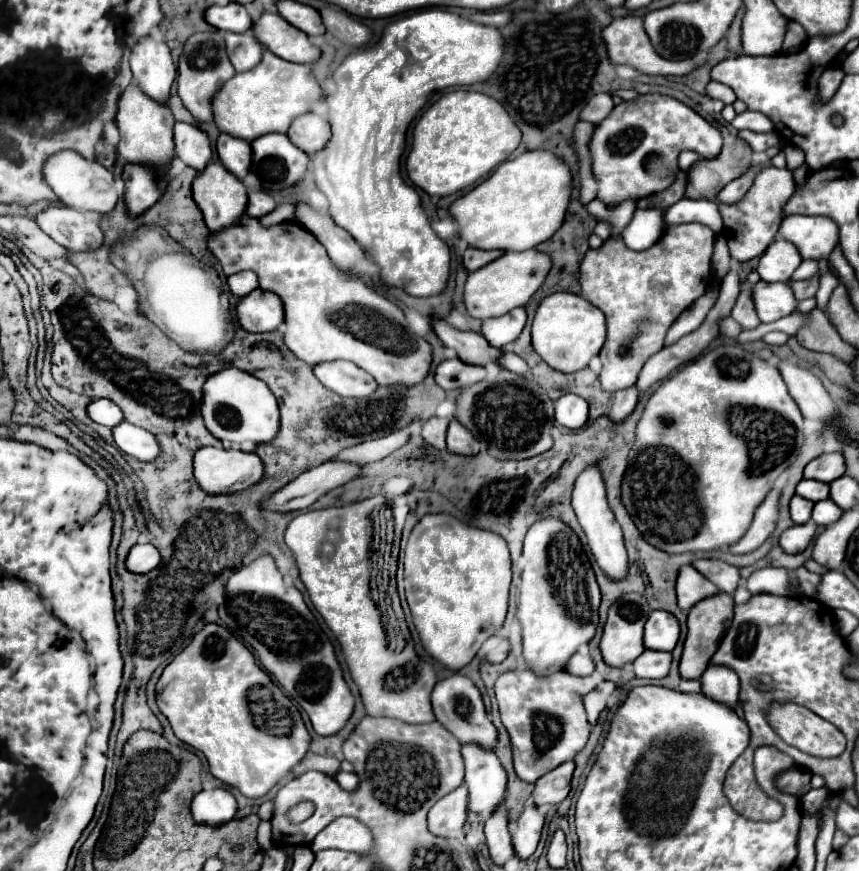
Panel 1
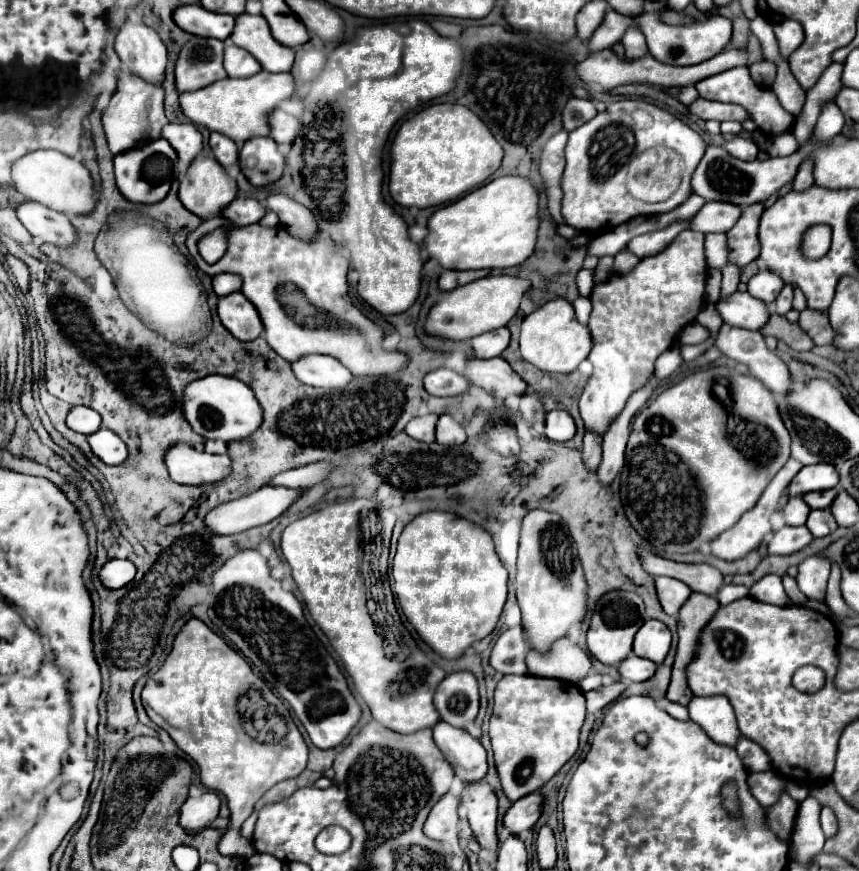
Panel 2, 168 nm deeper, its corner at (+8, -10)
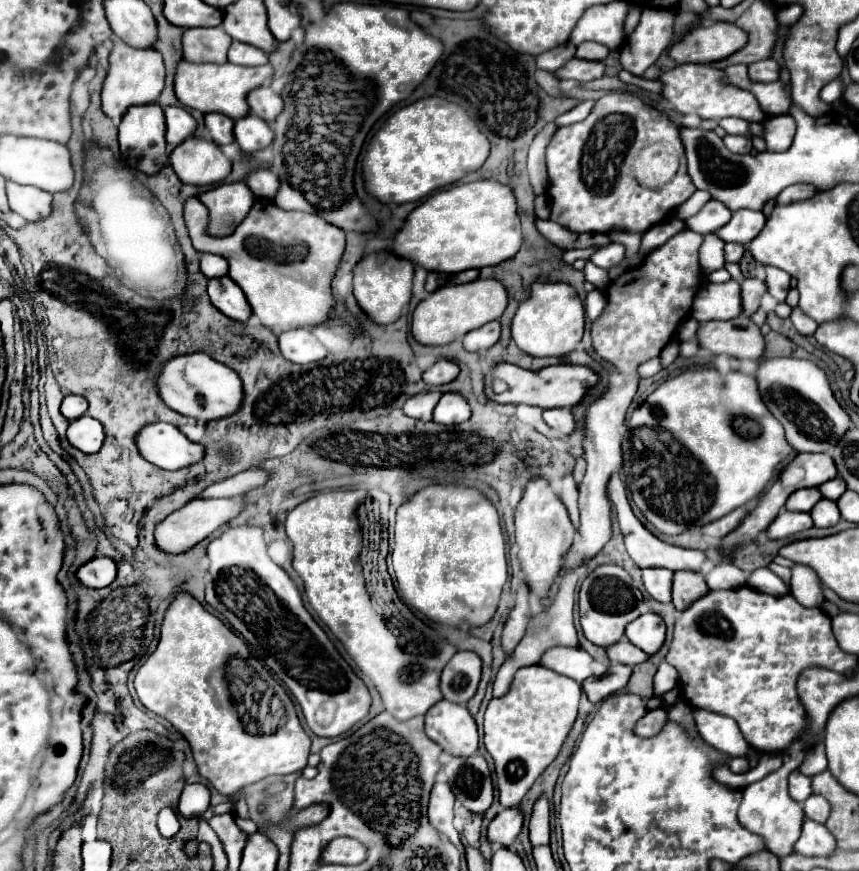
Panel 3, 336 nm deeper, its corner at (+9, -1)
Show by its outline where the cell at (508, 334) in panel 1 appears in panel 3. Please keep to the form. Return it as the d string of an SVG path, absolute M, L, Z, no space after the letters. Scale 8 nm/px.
M489 322L477 330L471 330L463 336L463 346L469 352L477 352L481 348L491 348L501 336L501 324L499 322Z

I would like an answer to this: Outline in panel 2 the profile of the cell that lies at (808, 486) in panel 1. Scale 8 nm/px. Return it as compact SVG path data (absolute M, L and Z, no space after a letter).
M826 489L826 491L812 491L804 495L804 501L812 507L812 509L824 509L830 507L832 501L836 499L838 489Z

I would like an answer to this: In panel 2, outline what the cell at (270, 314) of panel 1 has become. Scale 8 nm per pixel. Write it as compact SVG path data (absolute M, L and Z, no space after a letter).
M230 293L218 299L220 321L240 341L254 341L262 333L262 321L254 305L242 293Z

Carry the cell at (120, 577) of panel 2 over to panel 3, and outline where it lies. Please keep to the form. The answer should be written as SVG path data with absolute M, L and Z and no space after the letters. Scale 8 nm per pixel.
M99 556L99 558L89 560L77 572L77 578L81 580L81 584L85 584L89 588L109 586L115 580L115 576L117 576L117 562L107 556Z

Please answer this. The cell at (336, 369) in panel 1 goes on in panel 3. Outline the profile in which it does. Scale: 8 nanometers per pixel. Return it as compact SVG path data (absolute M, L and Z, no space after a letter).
M289 330L279 336L281 354L293 364L321 362L329 356L329 350L315 338L311 330Z

